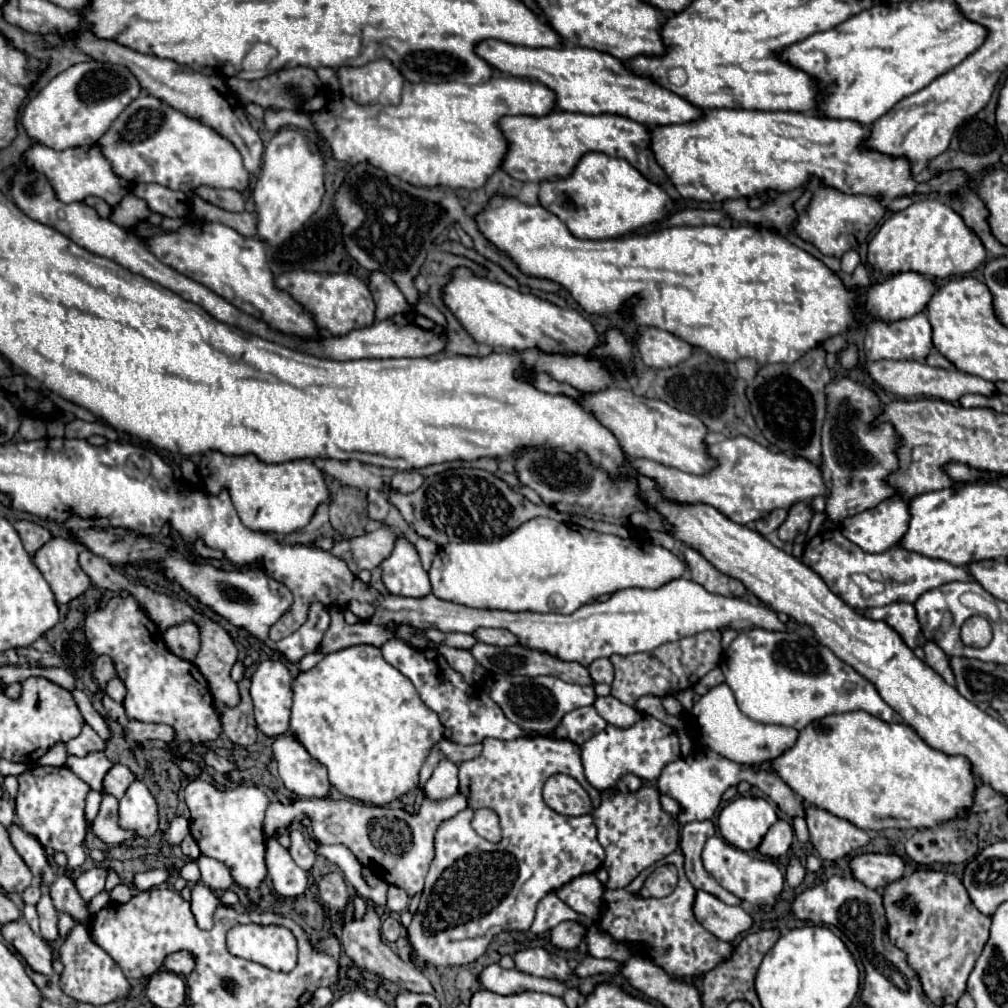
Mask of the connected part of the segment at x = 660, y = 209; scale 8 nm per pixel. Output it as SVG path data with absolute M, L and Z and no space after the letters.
M587 153L575 171L555 183L541 183L539 203L557 215L567 229L579 239L613 239L637 231L641 227L663 221L673 213L673 201L659 187L649 183L625 159L605 153Z

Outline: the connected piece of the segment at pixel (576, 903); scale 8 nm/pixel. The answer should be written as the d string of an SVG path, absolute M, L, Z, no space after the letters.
M587 873L563 885L557 891L557 897L579 915L597 921L603 911L603 893L605 893L605 885L593 873Z

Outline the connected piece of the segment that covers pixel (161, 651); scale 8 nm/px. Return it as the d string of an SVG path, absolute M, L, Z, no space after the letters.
M131 595L113 597L105 609L97 609L97 611L89 613L85 617L85 637L97 655L105 653L113 659L117 677L127 687L123 707L125 707L125 715L129 719L143 721L143 723L165 723L165 725L173 727L175 741L191 741L193 745L215 741L221 735L219 715L213 707L213 697L207 689L205 677L199 673L199 669L195 665L191 665L189 661L183 661L181 657L175 657L167 649L159 627L147 617L147 613L135 601L135 597L131 597Z

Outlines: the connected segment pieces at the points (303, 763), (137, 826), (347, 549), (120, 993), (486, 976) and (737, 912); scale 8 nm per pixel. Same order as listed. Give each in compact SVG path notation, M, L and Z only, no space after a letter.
M285 731L275 737L271 749L279 765L279 777L289 791L307 799L329 795L327 769L307 753L295 733Z
M133 781L119 801L119 825L135 831L135 837L151 837L157 831L157 801L145 783Z
M381 525L377 531L339 541L331 549L331 553L341 557L349 565L349 569L357 575L361 569L373 569L379 563L383 563L391 555L395 541L401 535L403 533L395 531L389 525Z
M83 923L75 925L75 929L67 935L65 943L59 949L59 959L63 963L61 989L75 1001L89 1005L107 1005L111 1001L125 999L131 993L131 985L123 977L119 965L115 965L115 961L103 949L99 949L97 943L91 941L87 925Z
M497 963L487 965L481 971L479 981L485 989L499 993L499 995L511 995L519 991L539 991L539 993L561 997L567 991L567 983L559 979L541 979L541 977L519 973L517 969L507 971L507 969L501 969Z
M707 891L695 893L693 913L697 921L721 941L733 941L753 925L751 915L743 907L731 907Z

